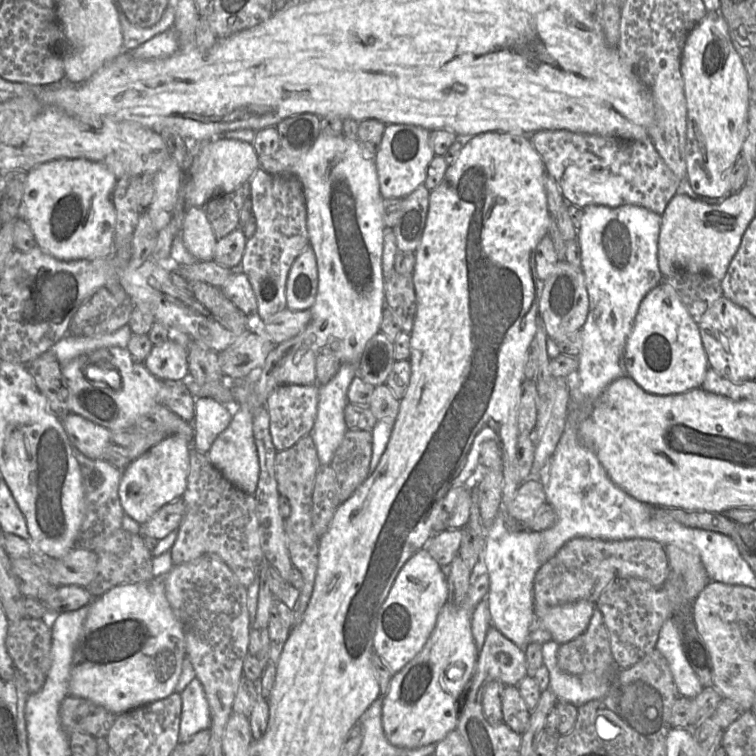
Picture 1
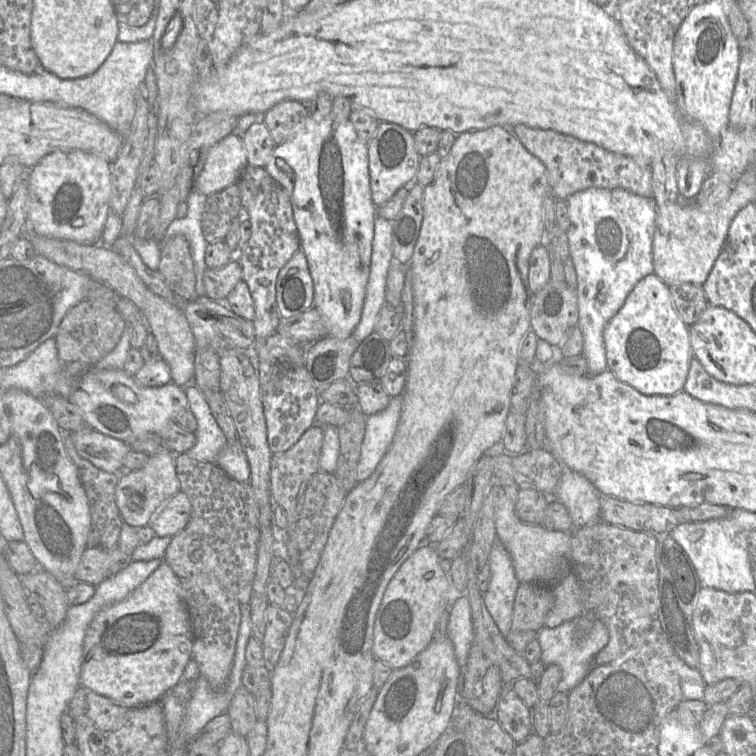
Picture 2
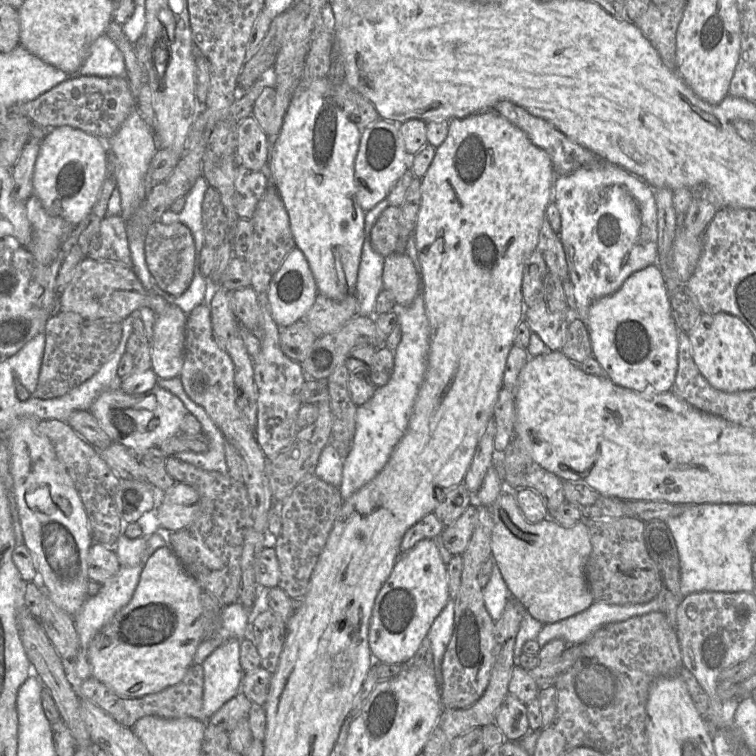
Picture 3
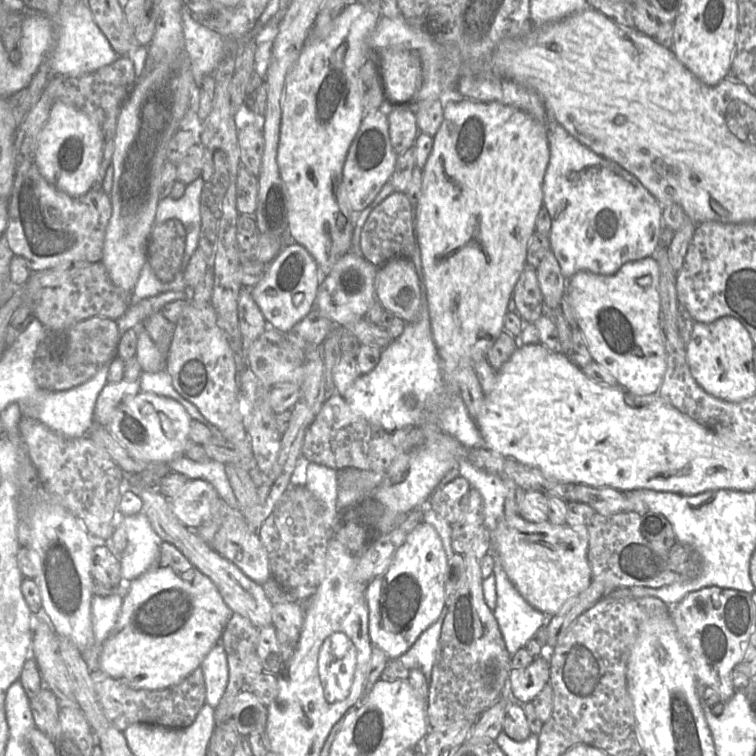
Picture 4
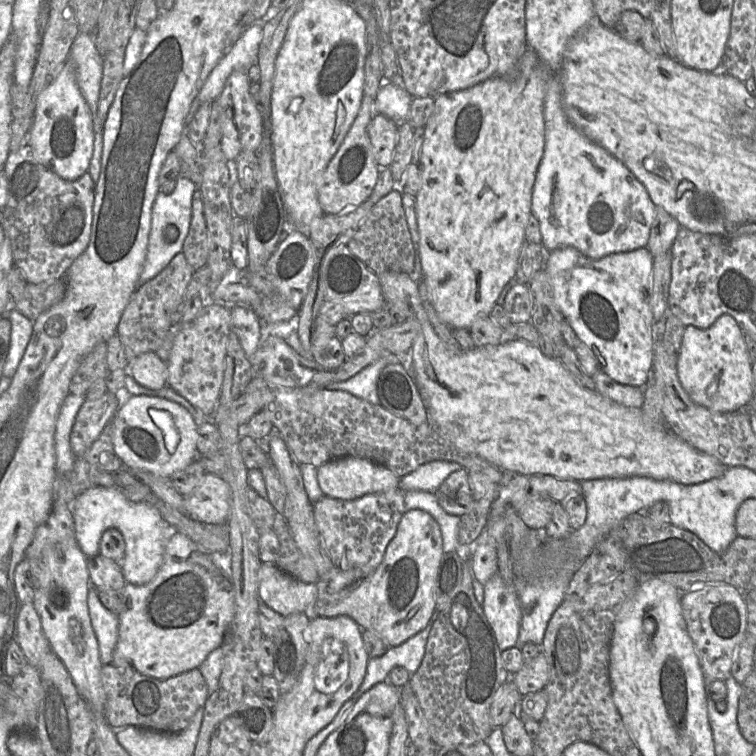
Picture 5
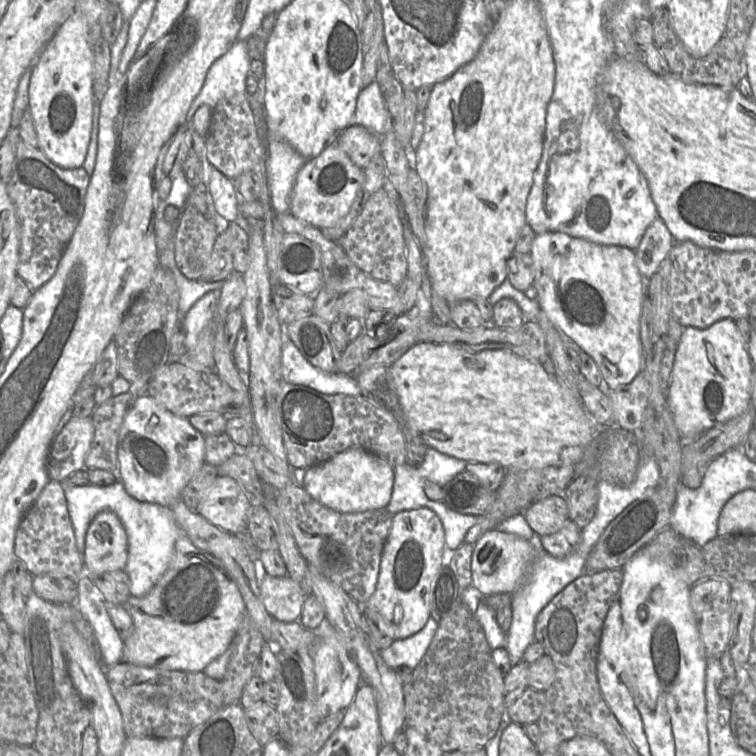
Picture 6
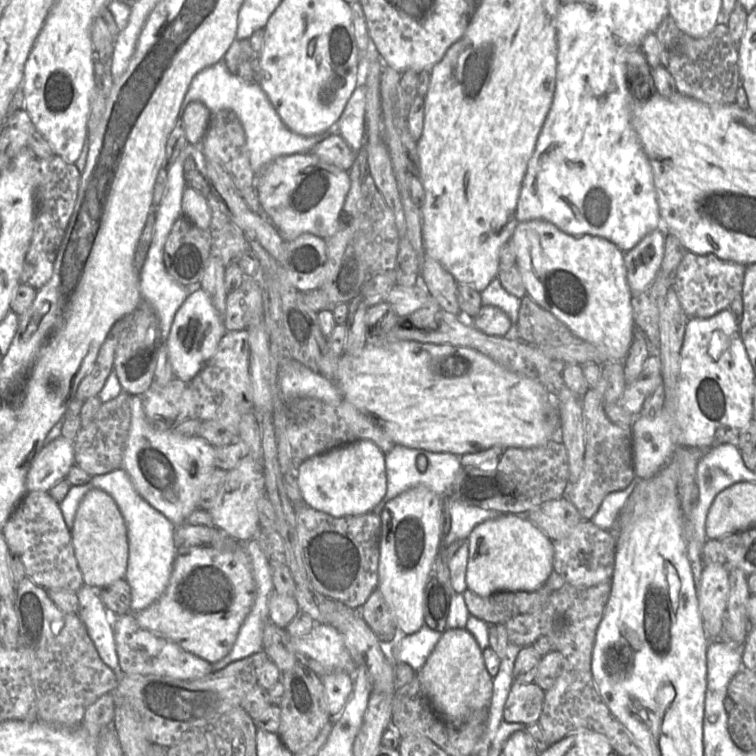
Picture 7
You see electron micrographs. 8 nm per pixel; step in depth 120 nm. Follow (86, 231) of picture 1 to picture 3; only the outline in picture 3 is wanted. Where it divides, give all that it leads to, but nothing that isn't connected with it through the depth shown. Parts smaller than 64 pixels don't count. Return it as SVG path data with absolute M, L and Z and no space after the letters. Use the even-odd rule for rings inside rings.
M71 126L47 129L39 147L33 173L33 194L39 198L47 213L63 218L73 226L77 226L88 215L106 175L108 152L103 140L108 139L100 139Z

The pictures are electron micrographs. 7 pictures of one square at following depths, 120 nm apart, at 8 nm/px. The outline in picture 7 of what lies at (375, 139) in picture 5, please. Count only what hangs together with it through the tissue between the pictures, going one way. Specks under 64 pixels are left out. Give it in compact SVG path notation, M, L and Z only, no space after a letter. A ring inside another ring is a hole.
M339 133L328 135L310 153L321 161L348 171L355 161L354 153Z

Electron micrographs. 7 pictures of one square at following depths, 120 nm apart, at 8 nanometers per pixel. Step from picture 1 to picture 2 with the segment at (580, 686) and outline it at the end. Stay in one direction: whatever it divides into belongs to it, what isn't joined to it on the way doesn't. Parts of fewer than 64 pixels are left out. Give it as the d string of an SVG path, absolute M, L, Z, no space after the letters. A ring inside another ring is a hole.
M594 618L593 626L583 639L576 638L577 619L572 619L557 627L543 627L537 633L541 648L540 660L546 666L556 664L561 668L562 677L558 691L569 693L588 675L593 665L593 658L608 644L609 632L606 625L598 618Z

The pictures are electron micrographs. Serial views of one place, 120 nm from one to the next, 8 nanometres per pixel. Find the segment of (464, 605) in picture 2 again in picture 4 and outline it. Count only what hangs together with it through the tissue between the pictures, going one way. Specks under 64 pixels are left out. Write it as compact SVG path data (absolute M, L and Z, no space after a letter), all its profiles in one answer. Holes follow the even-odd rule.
M444 606L437 620L419 636L407 652L395 659L402 663L408 670L420 669L427 679L428 688L436 658L441 628L447 611L448 608Z

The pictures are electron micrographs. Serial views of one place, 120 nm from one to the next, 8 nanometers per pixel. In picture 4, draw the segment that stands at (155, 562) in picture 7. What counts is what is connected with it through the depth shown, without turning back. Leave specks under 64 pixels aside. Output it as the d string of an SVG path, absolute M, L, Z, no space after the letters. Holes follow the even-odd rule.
M143 512L123 516L118 527L124 528L128 540L120 560L121 575L123 580L133 581L155 564L163 540Z

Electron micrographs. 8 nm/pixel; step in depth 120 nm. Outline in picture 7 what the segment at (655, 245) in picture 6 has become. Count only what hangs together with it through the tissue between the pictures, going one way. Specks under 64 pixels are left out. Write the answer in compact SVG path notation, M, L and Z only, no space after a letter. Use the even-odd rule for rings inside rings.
M658 228L648 233L634 248L624 252L627 283L632 294L644 291L657 277L665 253L666 231Z

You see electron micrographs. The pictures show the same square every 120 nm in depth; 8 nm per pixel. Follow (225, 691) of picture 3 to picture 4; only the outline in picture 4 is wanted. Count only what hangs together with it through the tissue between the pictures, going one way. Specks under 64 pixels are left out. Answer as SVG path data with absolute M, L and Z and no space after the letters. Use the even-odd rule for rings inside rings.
M220 643L215 644L204 657L200 667L205 680L205 702L215 708L228 683L229 670L224 647Z

